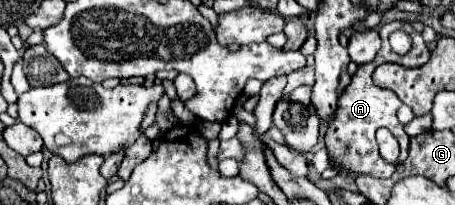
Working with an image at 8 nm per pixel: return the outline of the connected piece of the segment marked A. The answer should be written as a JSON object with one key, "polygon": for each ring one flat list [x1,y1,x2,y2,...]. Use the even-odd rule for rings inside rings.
{"polygon":[[392,21,392,23,386,23,380,27,380,37,382,37,382,47,380,51,376,53,376,57,370,61,370,63,364,63,364,65,358,65,356,73,352,75,352,83,342,91,340,95,340,101,338,101,338,111,332,119,332,123,328,125,328,131,326,131,326,147,328,147,328,153,330,153,330,163,332,165,340,165,344,169,348,169,354,177,356,175,374,175,374,177,390,177,394,171,396,171,396,165,384,161,378,153,378,145,376,145,376,139,374,139,374,133,378,127,386,127,392,131,392,135,398,139,400,143,400,157,398,157,398,163,402,163,406,157,408,157,408,141,410,137,406,135,404,131,404,125,398,121,396,117,396,111,400,109,402,101,398,99,398,95,390,89,384,89,384,87,378,87,374,81,372,81,372,73,378,65,382,63,398,63,402,67,422,67,428,59,430,59,430,49,426,47,422,35,410,25,410,21],[396,29,404,29,412,39,414,39,414,47,408,55,396,55,390,47,388,47,388,35]]}

